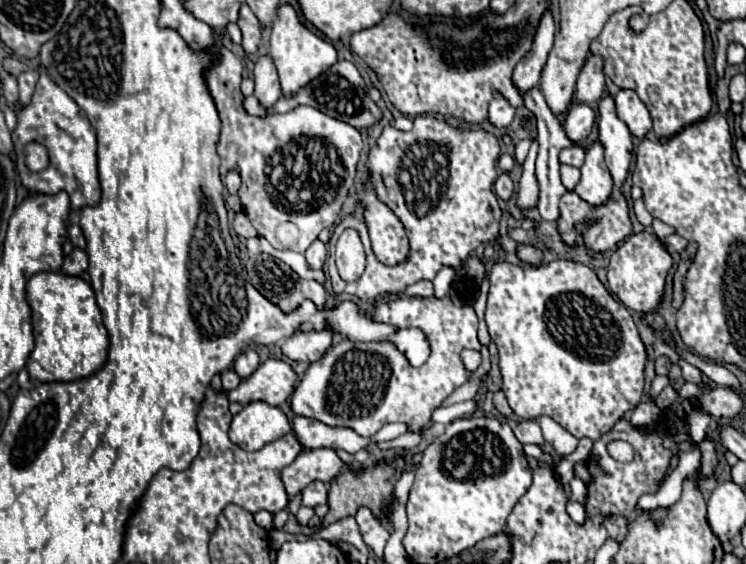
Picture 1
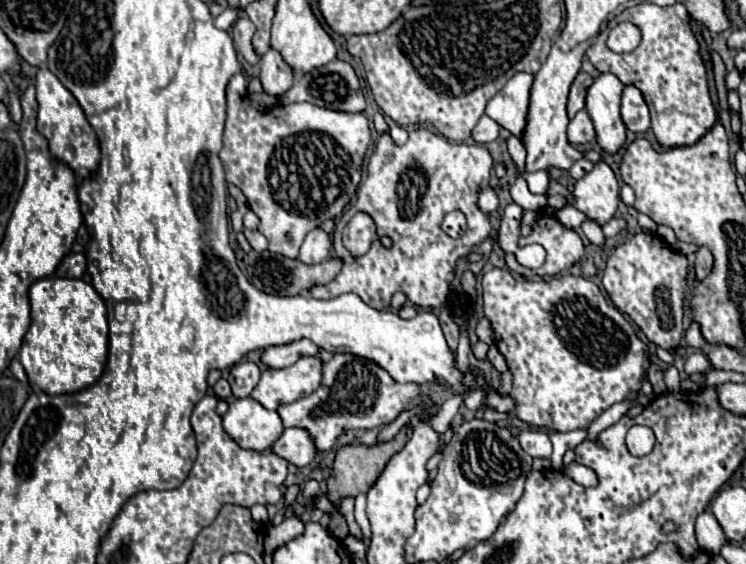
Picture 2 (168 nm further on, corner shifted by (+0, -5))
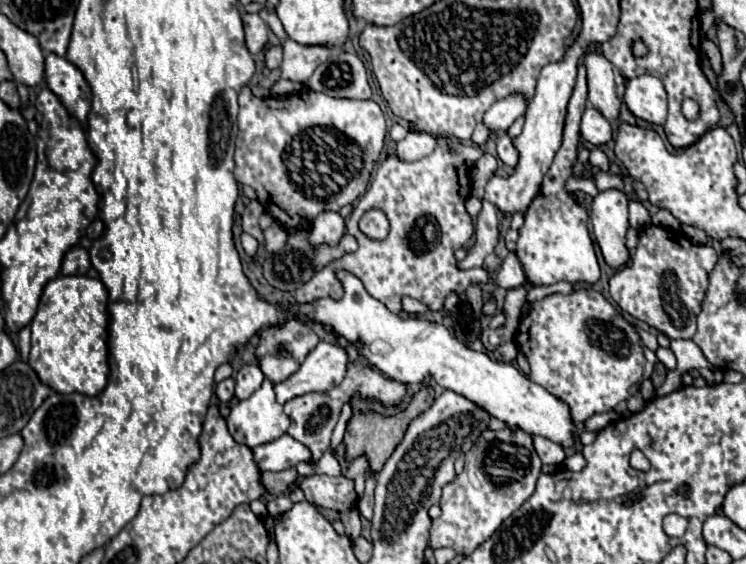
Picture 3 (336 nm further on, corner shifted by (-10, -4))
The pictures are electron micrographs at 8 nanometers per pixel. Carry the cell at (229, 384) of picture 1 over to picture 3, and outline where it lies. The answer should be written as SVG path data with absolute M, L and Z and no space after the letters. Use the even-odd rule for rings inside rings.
M232 377L220 381L220 383L216 385L216 397L218 397L222 403L230 403L230 401L234 399L234 385L236 385L236 381L234 381Z

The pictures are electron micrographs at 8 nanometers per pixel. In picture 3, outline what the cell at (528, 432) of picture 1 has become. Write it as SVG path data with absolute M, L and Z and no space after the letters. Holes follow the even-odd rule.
M534 437L534 447L544 465L560 465L566 459L564 449L546 437Z

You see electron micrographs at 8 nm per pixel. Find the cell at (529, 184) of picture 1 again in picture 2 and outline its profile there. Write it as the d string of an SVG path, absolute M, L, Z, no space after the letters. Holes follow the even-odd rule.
M526 72L514 74L486 106L486 114L516 138L522 138L522 130L526 128L532 82L534 82L532 74Z

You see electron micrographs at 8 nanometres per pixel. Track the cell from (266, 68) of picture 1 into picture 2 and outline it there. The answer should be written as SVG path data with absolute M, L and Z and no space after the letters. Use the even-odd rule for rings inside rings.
M270 48L264 56L260 56L260 82L266 94L278 98L286 90L290 90L294 80L294 72L282 60L282 56Z

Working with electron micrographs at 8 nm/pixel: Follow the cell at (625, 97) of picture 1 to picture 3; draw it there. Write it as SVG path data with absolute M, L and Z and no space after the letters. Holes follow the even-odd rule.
M640 75L640 77L628 79L624 101L636 117L640 117L648 123L662 125L666 121L668 95L658 77Z

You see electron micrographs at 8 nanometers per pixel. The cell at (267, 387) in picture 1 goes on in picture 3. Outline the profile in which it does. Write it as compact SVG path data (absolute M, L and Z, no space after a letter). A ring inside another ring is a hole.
M320 341L290 379L274 385L276 400L278 403L286 403L292 397L304 393L330 391L344 379L348 361L350 359L344 347Z

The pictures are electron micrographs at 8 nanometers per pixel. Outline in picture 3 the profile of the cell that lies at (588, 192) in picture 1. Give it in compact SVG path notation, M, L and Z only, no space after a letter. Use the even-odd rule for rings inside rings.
M618 189L602 191L592 201L592 231L604 255L604 261L612 269L620 269L628 263L626 249L628 231L628 197Z

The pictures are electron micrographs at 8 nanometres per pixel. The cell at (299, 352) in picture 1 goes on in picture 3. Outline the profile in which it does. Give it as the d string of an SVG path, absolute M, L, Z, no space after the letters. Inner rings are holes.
M288 321L288 325L272 325L272 329L264 329L264 333L260 333L260 341L256 345L256 361L258 367L262 369L262 373L266 375L266 379L276 385L280 381L286 381L292 373L296 373L296 367L304 363L306 355L320 343L318 335L306 327L300 321Z

